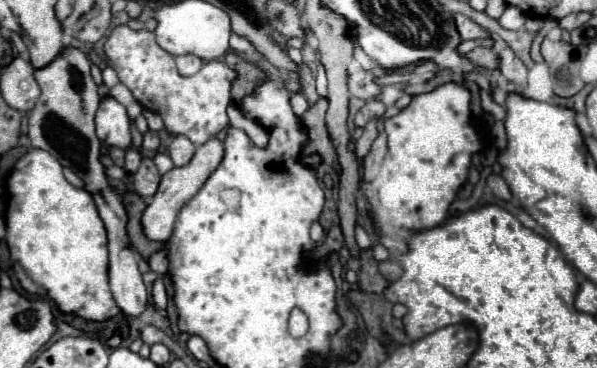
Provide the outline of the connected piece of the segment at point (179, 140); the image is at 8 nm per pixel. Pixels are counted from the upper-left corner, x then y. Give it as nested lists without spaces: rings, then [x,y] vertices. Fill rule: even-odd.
[[[178,134],[172,138],[172,144],[168,148],[168,156],[172,158],[174,166],[186,166],[190,162],[190,158],[194,156],[194,150],[196,150],[196,146],[186,136]]]

